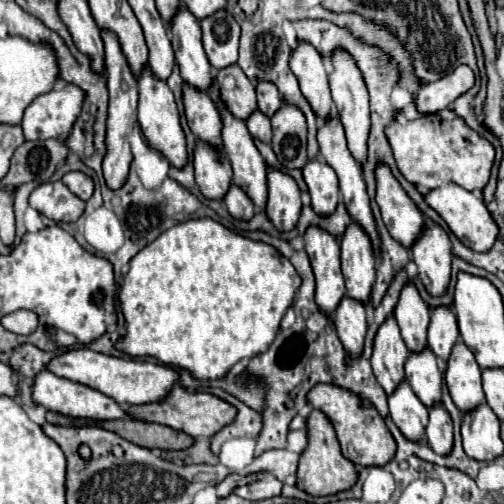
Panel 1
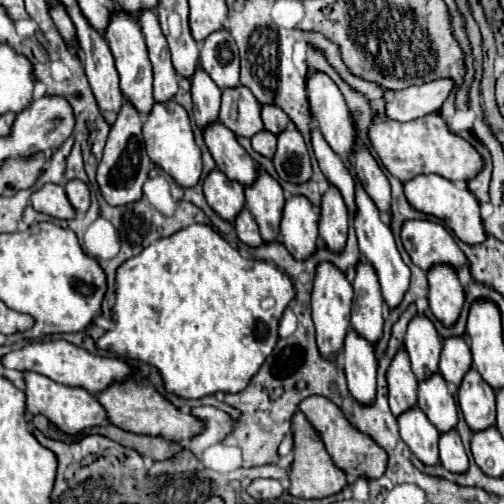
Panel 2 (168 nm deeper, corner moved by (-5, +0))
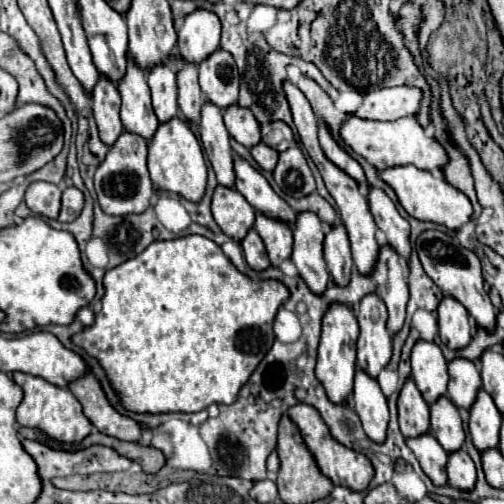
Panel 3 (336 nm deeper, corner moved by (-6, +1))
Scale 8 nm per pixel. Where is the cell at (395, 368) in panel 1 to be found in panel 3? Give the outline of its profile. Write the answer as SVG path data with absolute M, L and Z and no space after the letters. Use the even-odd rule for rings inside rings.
M408 377L398 395L398 421L404 437L418 437L430 431L430 411L422 393Z

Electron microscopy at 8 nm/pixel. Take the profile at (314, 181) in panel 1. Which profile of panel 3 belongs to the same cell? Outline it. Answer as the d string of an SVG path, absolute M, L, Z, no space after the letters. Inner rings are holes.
M344 223L330 225L326 239L324 239L324 259L328 263L330 275L338 285L346 285L350 281L352 271L352 253L350 253L350 241Z

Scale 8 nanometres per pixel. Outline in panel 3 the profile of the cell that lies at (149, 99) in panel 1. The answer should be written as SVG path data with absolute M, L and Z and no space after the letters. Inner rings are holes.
M172 117L158 125L158 131L148 141L148 169L156 189L176 193L188 201L200 201L206 189L206 163L202 147L188 123L180 117Z

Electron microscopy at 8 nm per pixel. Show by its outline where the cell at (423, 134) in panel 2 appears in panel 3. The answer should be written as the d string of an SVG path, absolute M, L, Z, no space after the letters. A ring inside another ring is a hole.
M352 115L340 129L342 139L362 157L366 157L368 163L372 163L378 171L390 169L390 167L404 167L404 165L416 165L424 171L440 171L444 165L448 165L448 153L446 149L430 137L424 127L418 123L416 117L402 117L398 121L368 121Z

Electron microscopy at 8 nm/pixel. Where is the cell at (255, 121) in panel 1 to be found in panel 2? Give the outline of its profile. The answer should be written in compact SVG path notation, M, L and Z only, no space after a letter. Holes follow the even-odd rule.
M261 130L259 134L255 134L255 136L251 138L251 146L253 146L253 150L259 152L261 156L265 156L265 158L273 158L273 154L275 154L275 146L277 146L277 138L275 138L271 132Z

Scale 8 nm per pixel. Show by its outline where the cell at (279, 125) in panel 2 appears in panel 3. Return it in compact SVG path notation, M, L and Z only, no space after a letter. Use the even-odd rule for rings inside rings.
M270 121L262 125L262 141L276 151L286 151L286 147L294 145L294 135L284 121Z

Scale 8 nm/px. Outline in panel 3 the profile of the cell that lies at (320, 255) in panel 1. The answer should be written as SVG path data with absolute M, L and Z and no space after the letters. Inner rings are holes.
M330 303L322 317L322 333L318 345L316 377L326 387L330 401L342 403L352 393L352 379L356 367L356 339L358 339L358 321L354 311L346 303Z

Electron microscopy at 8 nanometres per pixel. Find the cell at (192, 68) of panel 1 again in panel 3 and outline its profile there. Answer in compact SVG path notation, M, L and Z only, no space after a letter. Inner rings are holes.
M206 101L200 113L200 139L204 151L214 167L218 183L224 187L234 185L234 171L232 171L232 149L230 149L230 135L222 121L222 111Z

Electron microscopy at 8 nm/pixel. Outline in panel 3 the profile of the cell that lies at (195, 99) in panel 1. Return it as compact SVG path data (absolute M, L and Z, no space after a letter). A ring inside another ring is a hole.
M234 155L234 175L236 175L234 187L246 197L246 201L256 211L260 211L260 213L264 213L268 217L288 221L290 225L294 223L296 213L288 207L288 203L282 201L274 193L274 189L266 181L266 177L256 167L252 167L246 159L242 159L238 155Z

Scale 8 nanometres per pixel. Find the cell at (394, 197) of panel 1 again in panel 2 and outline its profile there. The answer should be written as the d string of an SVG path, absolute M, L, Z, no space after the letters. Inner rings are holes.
M409 220L401 230L401 240L413 264L421 270L431 270L437 264L449 264L455 272L467 268L469 260L451 238L451 234L431 220Z

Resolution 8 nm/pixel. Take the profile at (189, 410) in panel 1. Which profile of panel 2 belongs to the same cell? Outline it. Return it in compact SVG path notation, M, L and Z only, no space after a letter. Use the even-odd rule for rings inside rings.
M135 380L113 382L113 384L109 384L109 388L95 394L95 398L105 408L107 420L125 432L161 436L171 442L183 442L183 440L187 442L191 436L195 436L203 430L203 424L197 418L193 418L191 414L181 414L151 384L143 384L143 382L135 382Z

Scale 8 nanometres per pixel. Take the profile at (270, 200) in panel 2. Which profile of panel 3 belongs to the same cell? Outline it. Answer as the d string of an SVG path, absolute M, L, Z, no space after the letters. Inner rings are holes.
M258 213L256 221L254 221L254 229L262 237L272 265L280 265L284 259L290 257L292 227L286 221L272 219L272 217L266 217L266 215Z

